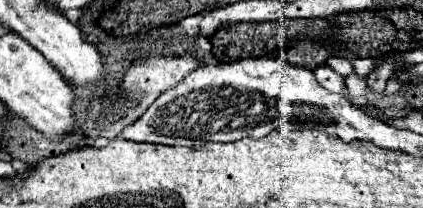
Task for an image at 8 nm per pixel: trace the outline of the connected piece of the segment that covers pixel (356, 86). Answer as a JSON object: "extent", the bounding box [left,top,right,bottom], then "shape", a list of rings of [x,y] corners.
{"extent":[345,74,373,108],"shape":[[[351,74],[351,76],[345,78],[345,84],[347,84],[347,90],[349,90],[349,98],[351,98],[357,106],[369,106],[369,108],[373,108],[373,106],[367,102],[367,98],[365,98],[365,86],[367,86],[365,78],[361,78],[361,76],[357,76],[357,74]]]}

